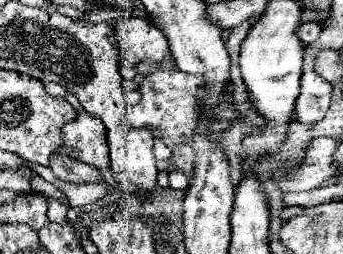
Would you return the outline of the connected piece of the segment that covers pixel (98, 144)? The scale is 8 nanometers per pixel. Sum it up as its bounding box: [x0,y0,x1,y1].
[59,112,107,168]

